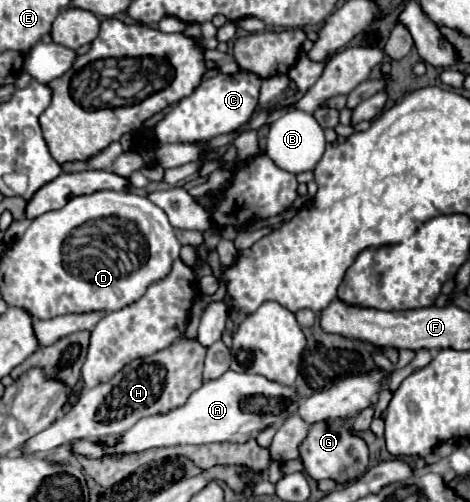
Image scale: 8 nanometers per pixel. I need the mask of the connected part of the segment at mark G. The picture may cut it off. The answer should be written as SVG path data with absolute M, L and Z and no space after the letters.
M318 421L316 425L310 425L306 439L300 443L300 461L304 465L304 471L320 481L320 479L334 479L336 483L344 485L348 481L354 481L360 477L368 467L368 445L366 441L356 435L352 429L348 429L342 421Z

